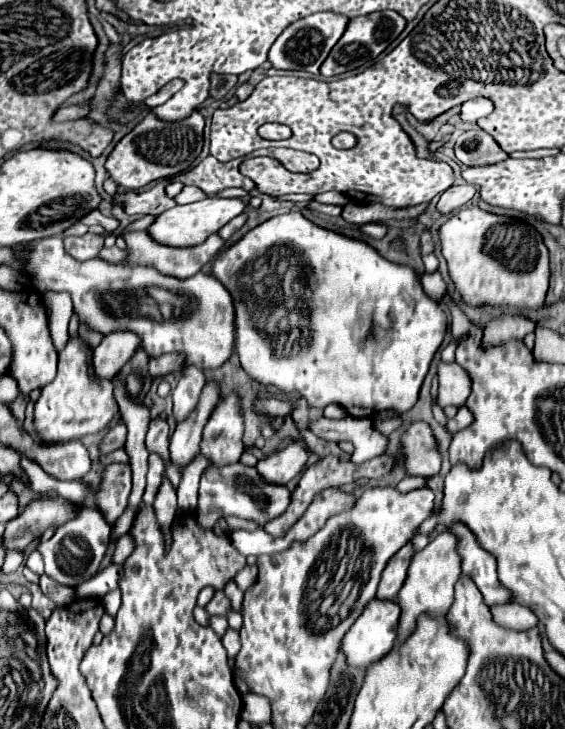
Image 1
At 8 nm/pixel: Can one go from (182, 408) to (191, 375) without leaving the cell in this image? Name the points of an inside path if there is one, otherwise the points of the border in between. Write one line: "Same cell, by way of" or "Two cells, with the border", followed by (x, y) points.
Same cell, by way of (180, 392)

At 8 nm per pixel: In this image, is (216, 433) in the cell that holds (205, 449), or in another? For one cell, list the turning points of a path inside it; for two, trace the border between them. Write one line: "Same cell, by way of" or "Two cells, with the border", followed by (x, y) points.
Same cell, by way of (209, 441)

